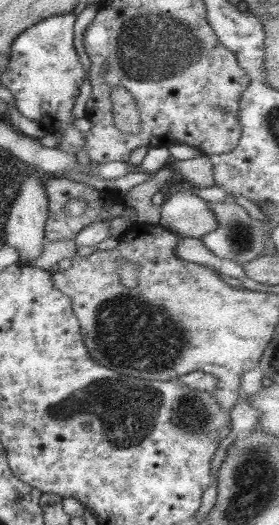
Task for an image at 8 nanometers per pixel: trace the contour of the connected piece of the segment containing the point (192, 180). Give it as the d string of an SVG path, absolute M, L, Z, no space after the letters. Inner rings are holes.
M204 153L188 160L171 160L168 167L182 175L196 189L211 188L215 185L212 177L212 163Z

